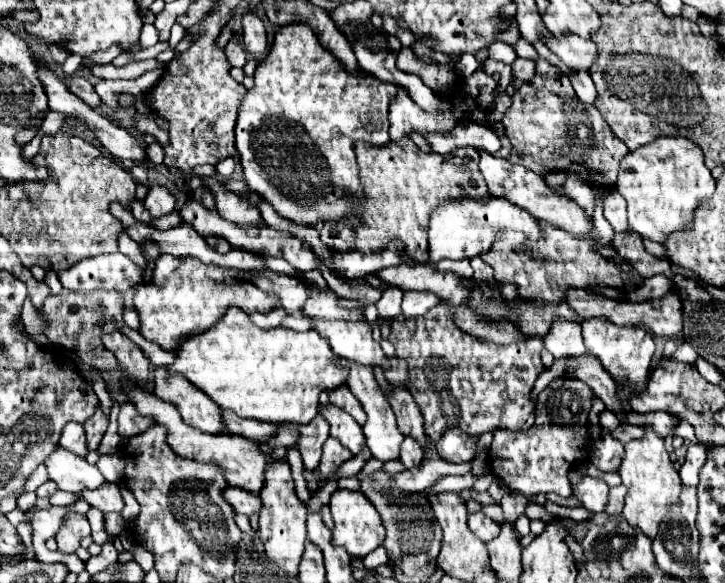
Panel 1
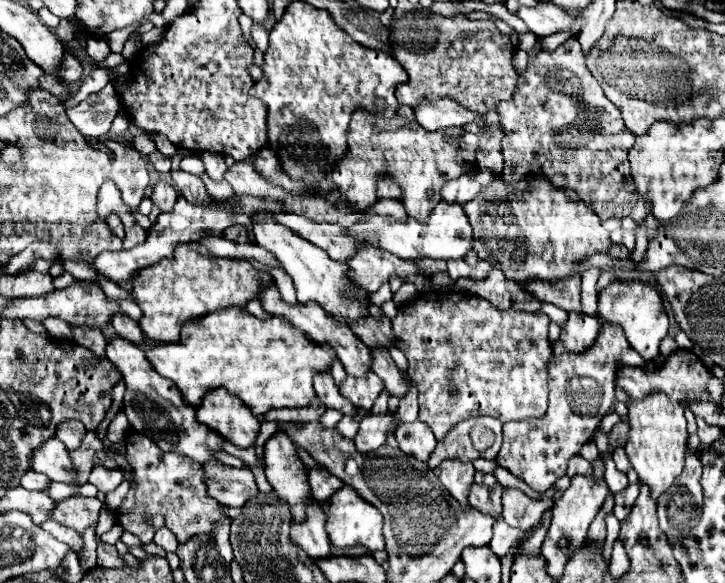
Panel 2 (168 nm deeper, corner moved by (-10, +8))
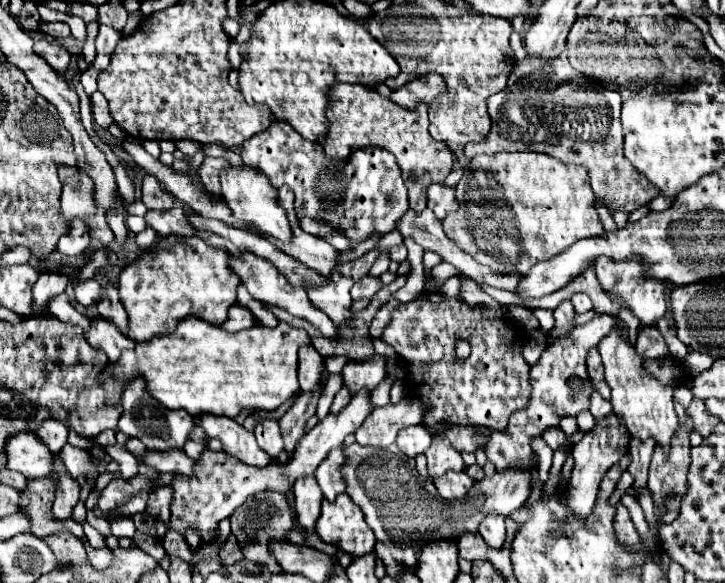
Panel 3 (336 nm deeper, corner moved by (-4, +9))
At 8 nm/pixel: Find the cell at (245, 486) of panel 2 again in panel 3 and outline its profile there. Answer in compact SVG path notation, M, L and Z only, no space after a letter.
M174 447L174 451L150 451L150 449L146 449L146 455L140 455L138 461L146 463L148 467L154 467L154 471L158 471L158 473L180 471L184 475L192 475L192 469L196 465L196 461L186 457L186 453L180 447Z

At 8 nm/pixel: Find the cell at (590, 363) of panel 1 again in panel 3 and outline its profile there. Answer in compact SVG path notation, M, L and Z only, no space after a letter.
M566 299L562 301L556 309L554 309L554 319L556 319L556 325L554 325L554 335L560 335L560 333L568 333L574 325L572 325L572 319L574 319L576 311L574 311L574 305Z

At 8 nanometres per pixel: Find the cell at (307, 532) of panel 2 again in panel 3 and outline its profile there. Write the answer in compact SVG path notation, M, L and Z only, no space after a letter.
M304 475L294 483L294 503L298 511L298 521L306 531L314 529L320 515L322 491L318 491L318 481L314 475Z

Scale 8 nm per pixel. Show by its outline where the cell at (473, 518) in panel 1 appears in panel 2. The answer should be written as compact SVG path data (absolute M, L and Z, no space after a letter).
M472 484L470 494L468 494L468 502L472 508L476 508L478 512L492 512L492 516L496 516L496 522L502 520L502 502L500 502L500 488L488 490L482 488L478 484Z

